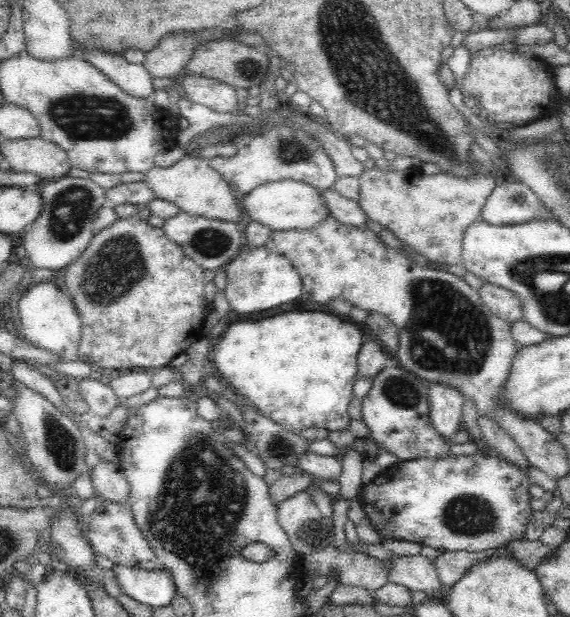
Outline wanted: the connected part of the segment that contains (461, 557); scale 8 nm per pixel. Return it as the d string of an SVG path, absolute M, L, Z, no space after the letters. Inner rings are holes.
M447 550L437 554L436 558L431 558L430 561L435 566L442 585L449 588L463 577L469 567L485 557L489 557L489 551Z

